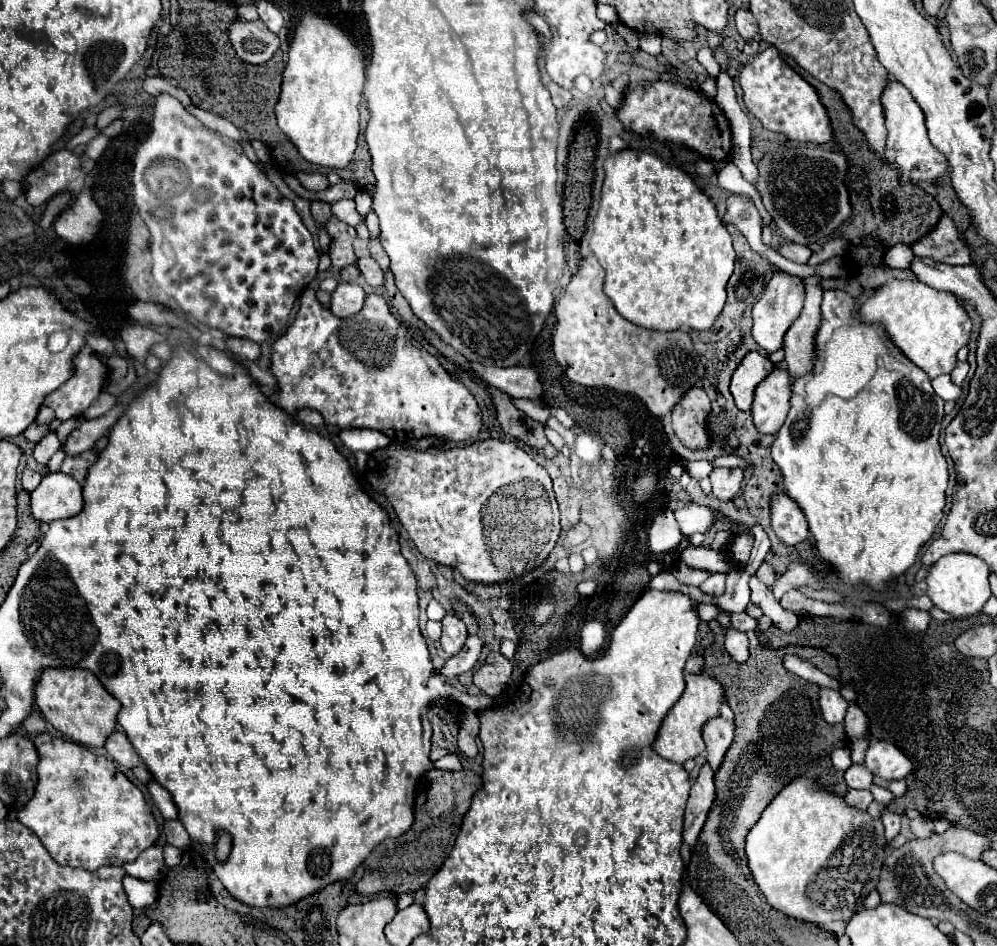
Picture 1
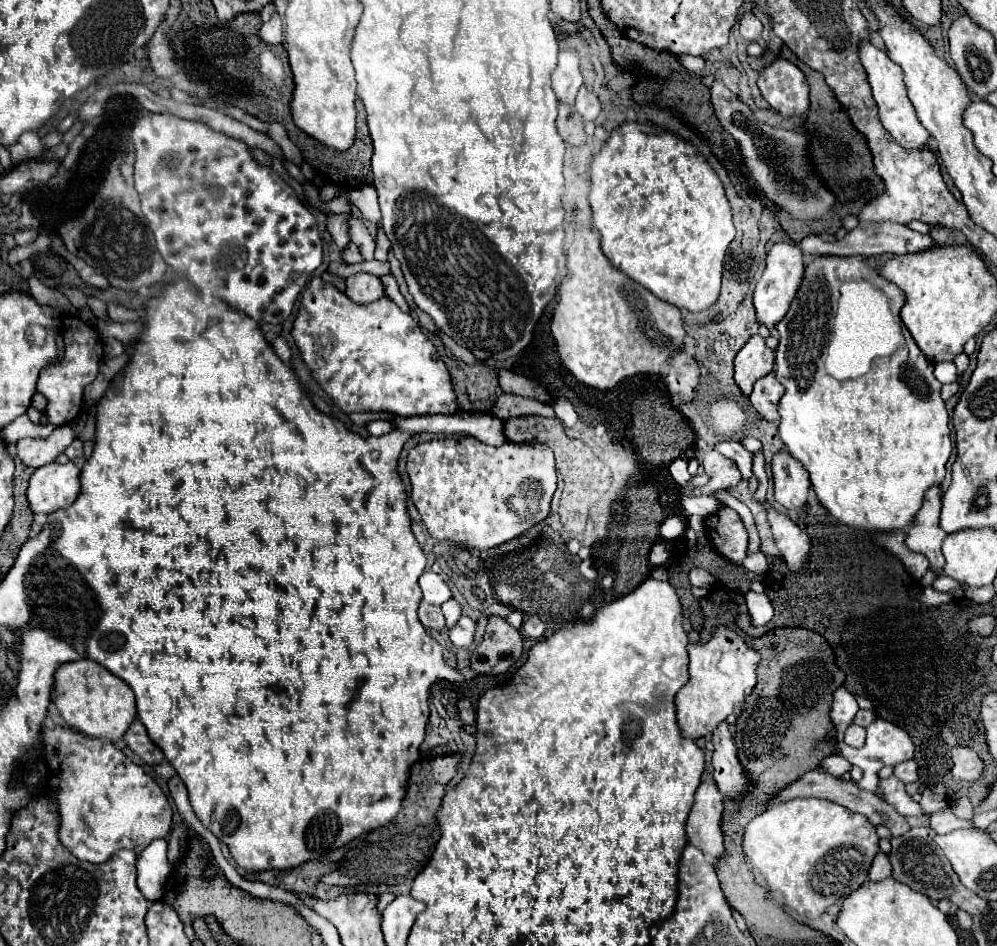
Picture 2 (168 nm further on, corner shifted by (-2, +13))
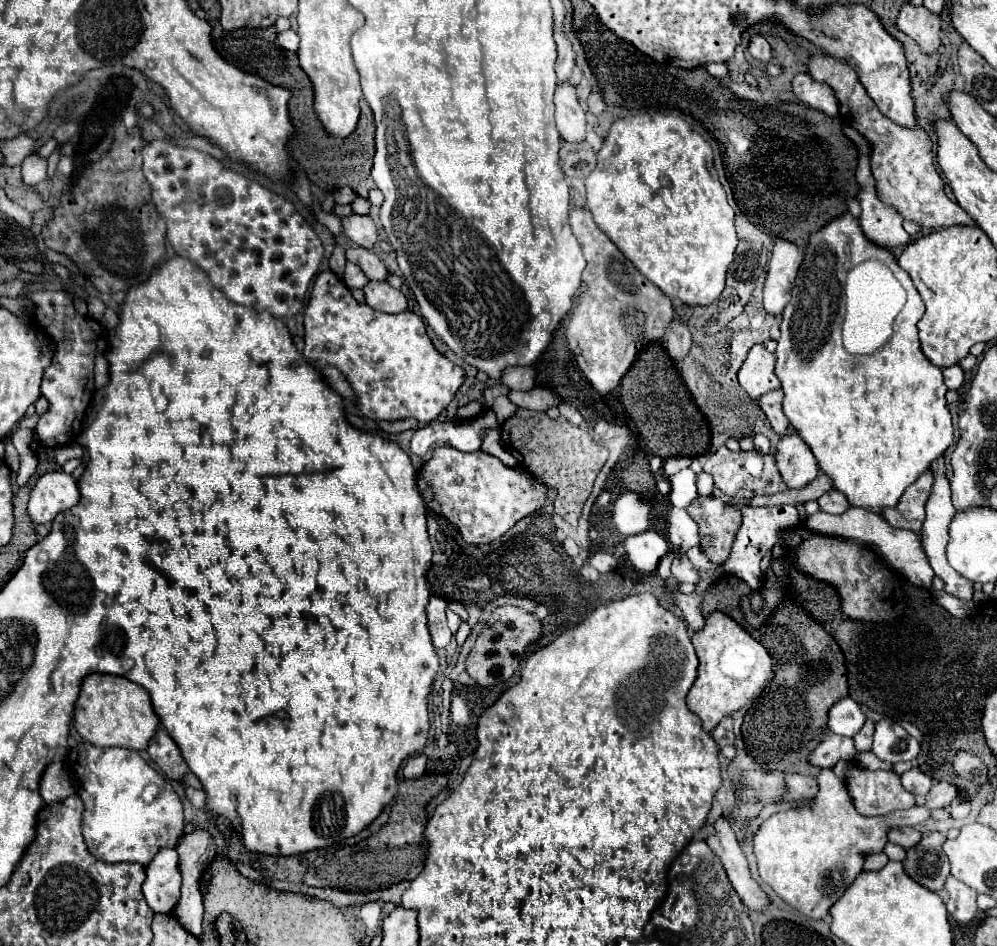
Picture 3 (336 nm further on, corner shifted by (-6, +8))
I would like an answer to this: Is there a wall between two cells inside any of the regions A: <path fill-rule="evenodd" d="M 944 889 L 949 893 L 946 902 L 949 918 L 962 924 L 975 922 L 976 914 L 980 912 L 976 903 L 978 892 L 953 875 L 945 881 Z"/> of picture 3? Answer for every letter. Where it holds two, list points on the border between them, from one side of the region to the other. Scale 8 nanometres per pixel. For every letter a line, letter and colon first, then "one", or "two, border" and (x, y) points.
A: one

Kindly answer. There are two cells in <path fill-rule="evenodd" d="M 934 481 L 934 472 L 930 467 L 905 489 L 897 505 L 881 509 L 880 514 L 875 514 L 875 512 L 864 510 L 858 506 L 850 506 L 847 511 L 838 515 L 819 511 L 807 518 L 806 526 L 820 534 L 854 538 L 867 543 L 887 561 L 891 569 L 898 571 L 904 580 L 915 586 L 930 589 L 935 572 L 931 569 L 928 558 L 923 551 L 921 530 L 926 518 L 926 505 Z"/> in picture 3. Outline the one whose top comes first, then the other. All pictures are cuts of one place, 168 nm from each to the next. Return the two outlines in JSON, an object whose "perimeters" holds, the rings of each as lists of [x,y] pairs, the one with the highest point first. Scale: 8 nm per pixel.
{"perimeters":[[[[930,467],[905,489],[897,505],[881,509],[880,517],[894,529],[904,529],[922,537],[921,530],[926,518],[926,505],[934,481],[934,472]]],[[[850,506],[847,511],[838,515],[828,514],[824,511],[811,514],[805,523],[811,530],[820,534],[854,538],[867,543],[887,561],[891,569],[898,571],[904,580],[915,586],[930,589],[935,572],[931,569],[928,558],[923,551],[921,537],[904,529],[894,529],[880,517],[880,514],[875,514],[875,512],[864,510],[858,506]]]]}

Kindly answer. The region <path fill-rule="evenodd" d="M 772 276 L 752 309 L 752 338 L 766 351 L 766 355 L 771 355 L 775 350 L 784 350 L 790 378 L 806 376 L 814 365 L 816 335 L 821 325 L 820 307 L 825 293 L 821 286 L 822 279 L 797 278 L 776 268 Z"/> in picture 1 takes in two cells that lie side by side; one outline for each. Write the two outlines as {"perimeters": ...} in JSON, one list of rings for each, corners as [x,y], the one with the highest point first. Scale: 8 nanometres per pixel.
{"perimeters":[[[[776,269],[773,277],[766,283],[763,293],[753,306],[752,338],[766,351],[766,355],[771,355],[775,350],[782,349],[785,334],[791,324],[801,314],[806,298],[804,279],[797,278],[784,270]]],[[[808,277],[804,279],[806,290],[804,306],[801,309],[799,317],[796,318],[795,322],[787,330],[783,340],[784,361],[787,362],[788,374],[792,379],[806,376],[806,373],[809,373],[814,365],[813,357],[815,356],[816,335],[819,325],[821,325],[820,307],[822,295],[825,293],[822,290],[821,282],[822,279],[819,277]]]]}

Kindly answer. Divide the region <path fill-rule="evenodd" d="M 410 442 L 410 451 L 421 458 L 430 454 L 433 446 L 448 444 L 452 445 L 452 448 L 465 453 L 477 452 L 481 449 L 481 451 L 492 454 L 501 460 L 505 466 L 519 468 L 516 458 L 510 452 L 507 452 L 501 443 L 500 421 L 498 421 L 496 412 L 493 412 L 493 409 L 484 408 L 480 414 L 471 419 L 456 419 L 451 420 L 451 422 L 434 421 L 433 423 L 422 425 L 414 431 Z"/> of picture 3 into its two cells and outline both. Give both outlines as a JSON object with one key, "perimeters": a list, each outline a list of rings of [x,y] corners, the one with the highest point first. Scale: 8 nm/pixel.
{"perimeters":[[[[484,408],[471,419],[434,421],[418,427],[410,441],[410,451],[423,458],[430,454],[433,446],[448,444],[461,452],[477,452],[484,443],[485,435],[496,429],[500,429],[496,412]]],[[[500,429],[490,431],[485,435],[484,443],[481,444],[481,451],[492,454],[501,460],[505,466],[519,468],[516,458],[505,450],[501,443]]]]}

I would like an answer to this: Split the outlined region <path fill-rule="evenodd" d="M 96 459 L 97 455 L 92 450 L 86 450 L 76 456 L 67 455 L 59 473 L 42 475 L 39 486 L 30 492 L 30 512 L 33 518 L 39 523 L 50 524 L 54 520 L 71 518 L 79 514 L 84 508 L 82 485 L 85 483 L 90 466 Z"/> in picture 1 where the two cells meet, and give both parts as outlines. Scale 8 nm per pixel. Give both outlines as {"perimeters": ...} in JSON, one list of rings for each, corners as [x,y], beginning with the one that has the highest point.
{"perimeters":[[[[86,450],[76,456],[67,455],[60,472],[72,476],[79,484],[83,485],[87,478],[88,471],[90,471],[90,466],[92,466],[96,459],[97,455],[92,450]]],[[[63,472],[42,475],[39,486],[30,492],[30,512],[39,523],[71,518],[83,508],[82,485]]]]}

